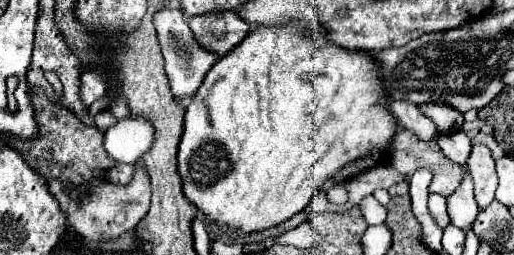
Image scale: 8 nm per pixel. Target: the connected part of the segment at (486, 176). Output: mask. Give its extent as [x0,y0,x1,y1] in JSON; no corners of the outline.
[469,144,497,208]

